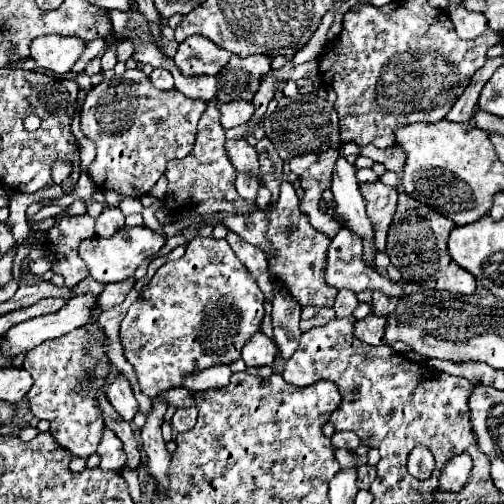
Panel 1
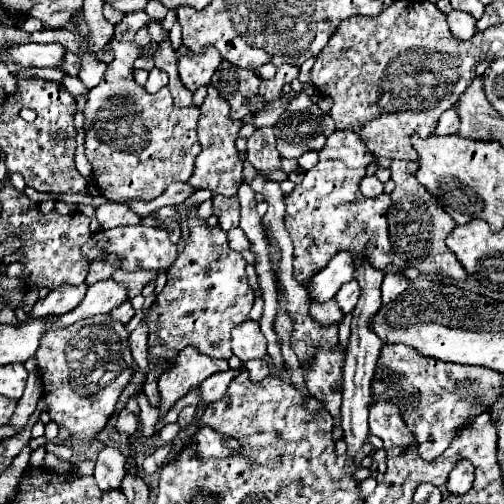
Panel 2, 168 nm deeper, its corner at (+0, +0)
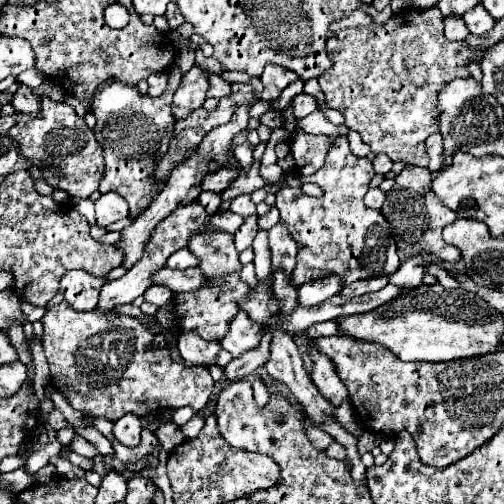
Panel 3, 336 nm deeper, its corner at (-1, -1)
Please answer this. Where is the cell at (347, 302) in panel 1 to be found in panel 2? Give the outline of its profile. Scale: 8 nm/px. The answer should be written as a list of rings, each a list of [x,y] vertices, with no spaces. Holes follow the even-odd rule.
[[[352,280],[352,282],[344,284],[344,286],[338,290],[336,302],[338,302],[338,306],[340,306],[340,310],[342,310],[344,314],[350,314],[350,312],[354,310],[356,302],[358,302],[358,296],[360,296],[360,286],[358,286],[356,280]]]

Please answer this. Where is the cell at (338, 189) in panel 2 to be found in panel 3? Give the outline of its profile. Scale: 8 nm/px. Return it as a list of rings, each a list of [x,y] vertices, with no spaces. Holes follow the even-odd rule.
[[[335,137],[325,165],[315,175],[301,179],[303,183],[317,183],[325,191],[323,197],[309,197],[301,187],[281,187],[277,191],[281,221],[297,243],[297,263],[289,277],[291,285],[299,287],[305,281],[325,275],[337,275],[345,285],[359,279],[393,275],[399,269],[397,245],[393,243],[389,223],[381,211],[369,211],[363,205],[374,175],[372,162],[367,157],[361,159],[351,153],[347,137]]]

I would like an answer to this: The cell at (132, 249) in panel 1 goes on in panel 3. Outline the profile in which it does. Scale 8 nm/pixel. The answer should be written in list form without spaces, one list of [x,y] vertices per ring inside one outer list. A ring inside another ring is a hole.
[[[181,249],[181,251],[173,253],[167,263],[169,269],[189,269],[189,267],[197,267],[197,265],[199,265],[199,259],[189,249]]]

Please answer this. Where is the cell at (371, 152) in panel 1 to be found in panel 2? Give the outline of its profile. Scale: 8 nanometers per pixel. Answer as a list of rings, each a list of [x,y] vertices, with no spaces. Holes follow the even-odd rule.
[[[394,158],[390,164],[392,180],[396,182],[392,196],[392,206],[388,210],[388,226],[390,226],[390,242],[394,254],[402,258],[410,268],[416,268],[422,274],[444,276],[448,280],[466,280],[468,274],[456,260],[456,256],[446,246],[446,236],[452,232],[456,222],[438,206],[436,198],[428,194],[414,178],[416,162]]]

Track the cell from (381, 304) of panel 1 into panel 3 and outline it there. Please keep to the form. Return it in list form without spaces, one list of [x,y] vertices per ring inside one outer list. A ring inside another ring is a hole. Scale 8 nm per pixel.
[[[415,255],[411,259],[407,259],[391,277],[389,281],[395,285],[409,285],[409,287],[417,287],[423,279],[427,271],[427,261],[421,255]]]

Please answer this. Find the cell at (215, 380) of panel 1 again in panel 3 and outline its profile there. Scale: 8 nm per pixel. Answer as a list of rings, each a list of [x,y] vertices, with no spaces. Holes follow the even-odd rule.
[[[195,331],[179,335],[179,353],[185,365],[205,365],[211,367],[221,345],[217,341],[205,341]]]

